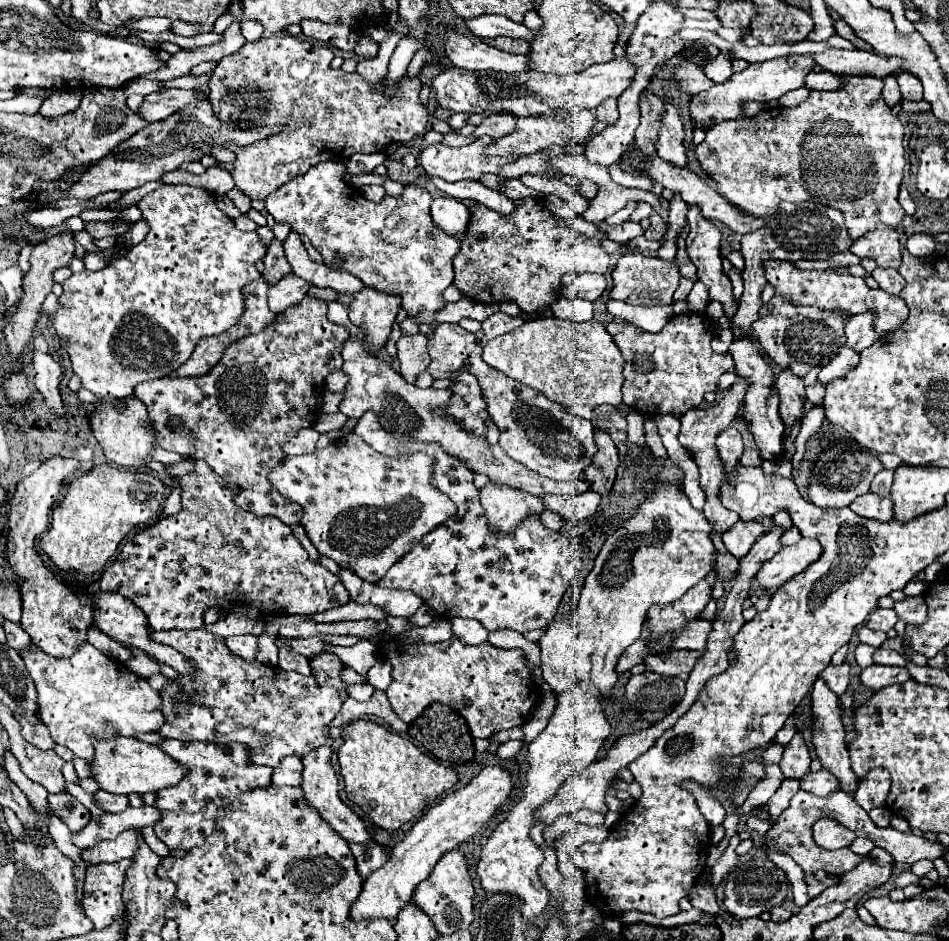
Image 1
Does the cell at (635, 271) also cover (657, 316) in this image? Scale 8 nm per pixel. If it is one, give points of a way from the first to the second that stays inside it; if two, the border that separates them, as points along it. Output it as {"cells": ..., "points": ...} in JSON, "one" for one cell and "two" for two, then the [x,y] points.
{"cells":"two","points":[[611,299],[624,301],[625,303],[629,303],[629,305],[643,307],[657,305],[672,305]]}

